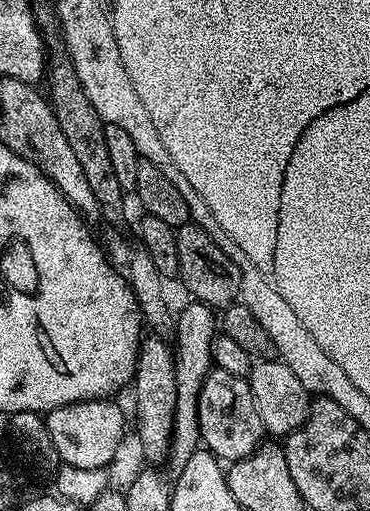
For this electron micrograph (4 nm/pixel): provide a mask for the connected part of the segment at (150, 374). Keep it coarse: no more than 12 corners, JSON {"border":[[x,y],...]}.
{"border":[[141,340],[131,392],[137,439],[157,465],[177,413],[175,351]]}

